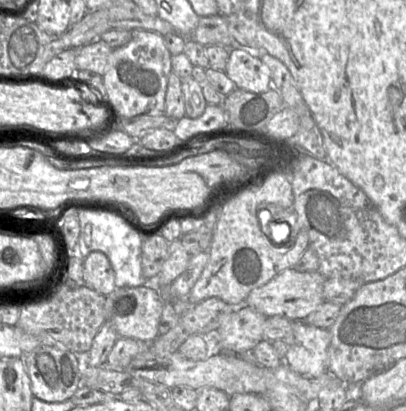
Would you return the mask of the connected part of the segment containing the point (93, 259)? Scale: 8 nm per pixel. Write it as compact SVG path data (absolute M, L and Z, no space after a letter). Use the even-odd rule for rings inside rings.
M99 251L91 252L83 261L84 286L108 295L116 289L115 274L108 257Z

